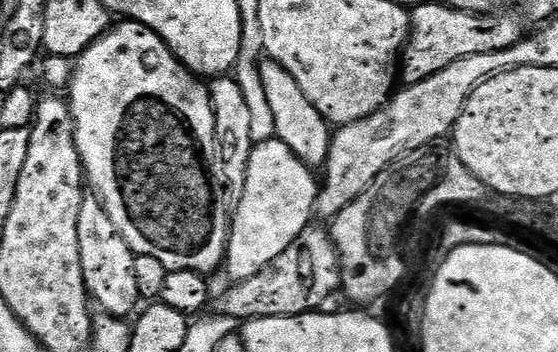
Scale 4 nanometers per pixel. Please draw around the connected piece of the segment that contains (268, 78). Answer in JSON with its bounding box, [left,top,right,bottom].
[257,59,332,170]

